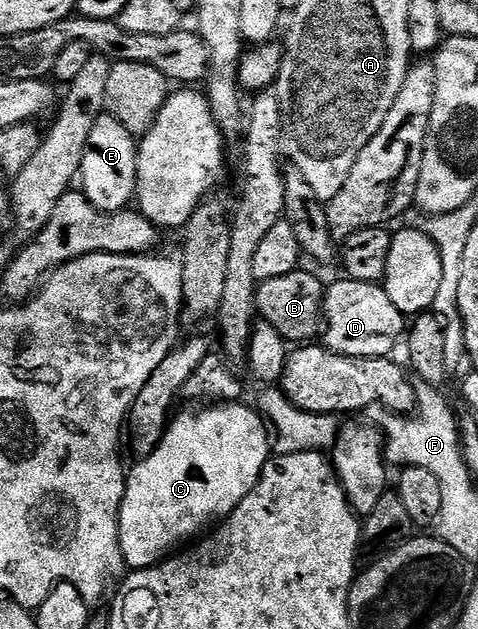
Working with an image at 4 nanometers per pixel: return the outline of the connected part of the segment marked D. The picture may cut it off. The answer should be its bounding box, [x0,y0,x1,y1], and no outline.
[323,280,407,358]

